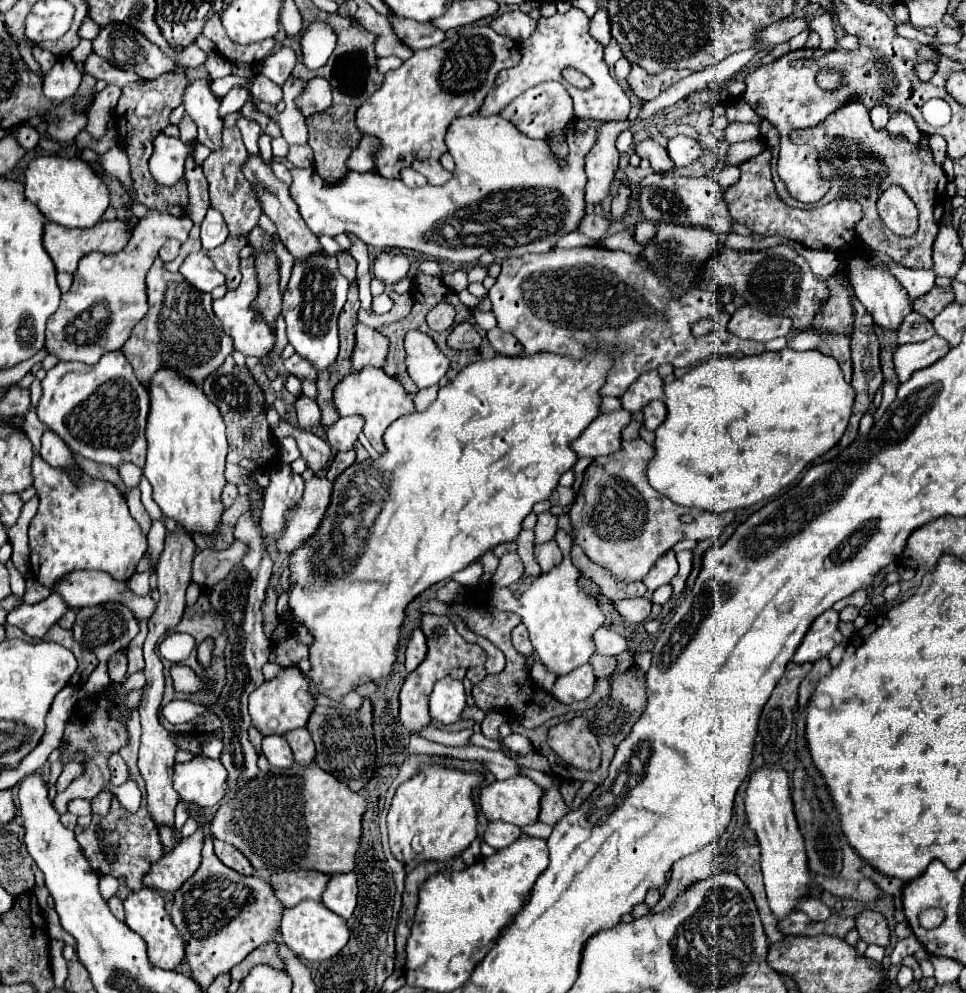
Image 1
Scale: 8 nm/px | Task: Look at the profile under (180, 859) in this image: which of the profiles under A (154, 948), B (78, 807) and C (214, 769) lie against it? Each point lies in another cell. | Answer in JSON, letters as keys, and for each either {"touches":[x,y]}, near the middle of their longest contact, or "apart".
{"A":{"touches":[155,889]},"B":"apart","C":{"touches":[197,803]}}

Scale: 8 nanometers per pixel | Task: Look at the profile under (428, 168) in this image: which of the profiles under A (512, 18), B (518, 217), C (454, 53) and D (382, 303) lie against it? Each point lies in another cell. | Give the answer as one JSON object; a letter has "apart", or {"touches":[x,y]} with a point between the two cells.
{"A":"apart","B":{"touches":[443,183]},"C":{"touches":[423,158]},"D":"apart"}

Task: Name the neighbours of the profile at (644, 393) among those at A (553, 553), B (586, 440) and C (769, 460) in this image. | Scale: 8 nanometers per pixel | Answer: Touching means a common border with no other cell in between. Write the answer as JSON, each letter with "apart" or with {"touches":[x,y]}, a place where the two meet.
{"A":"apart","B":{"touches":[626,409]},"C":{"touches":[663,392]}}

